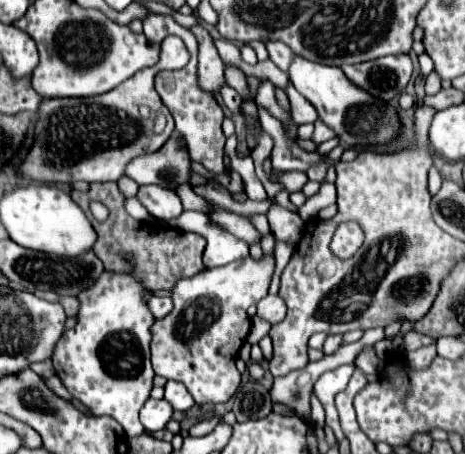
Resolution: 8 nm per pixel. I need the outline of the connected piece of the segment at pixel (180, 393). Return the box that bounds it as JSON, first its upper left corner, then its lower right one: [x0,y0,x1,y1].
[165,380,195,412]

